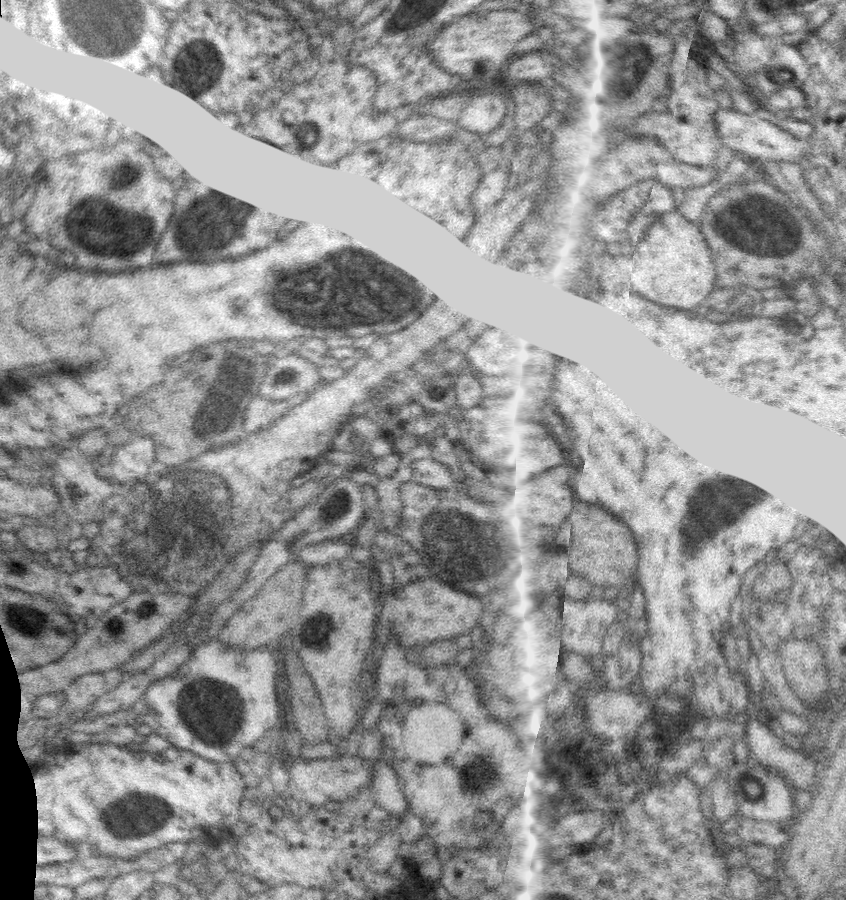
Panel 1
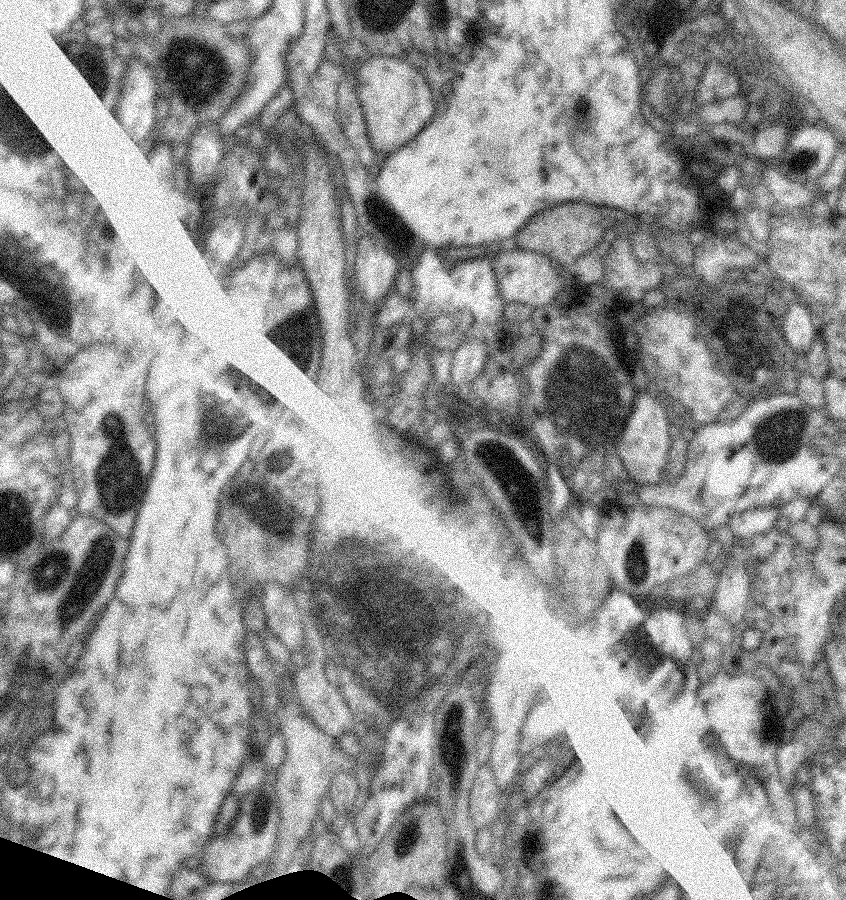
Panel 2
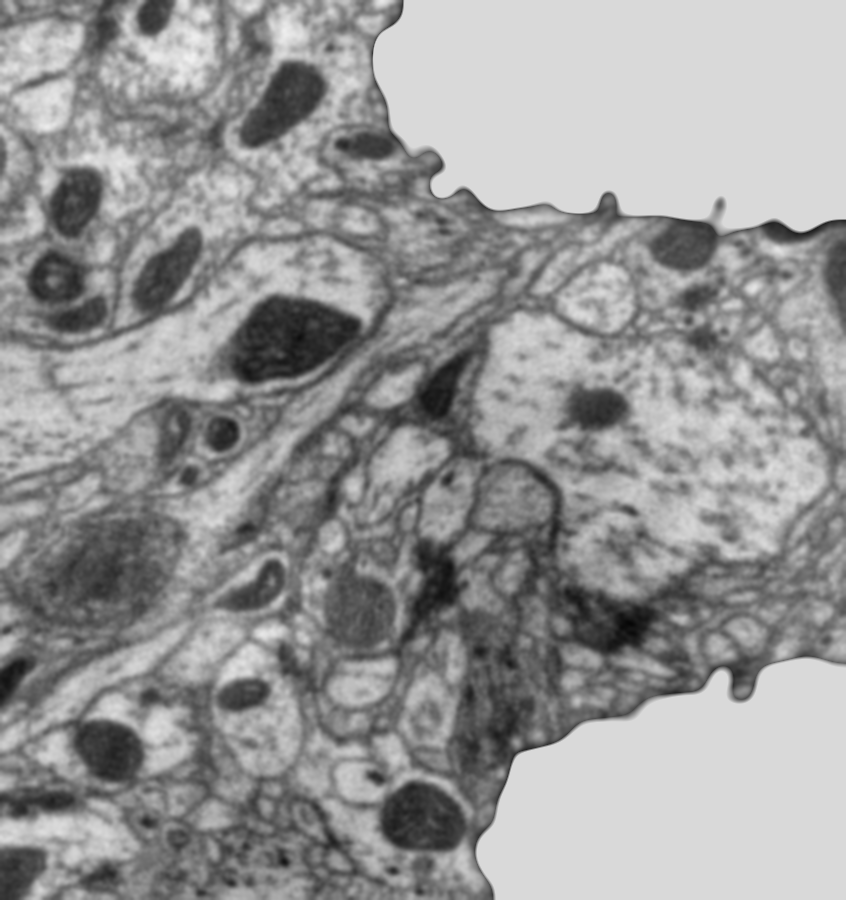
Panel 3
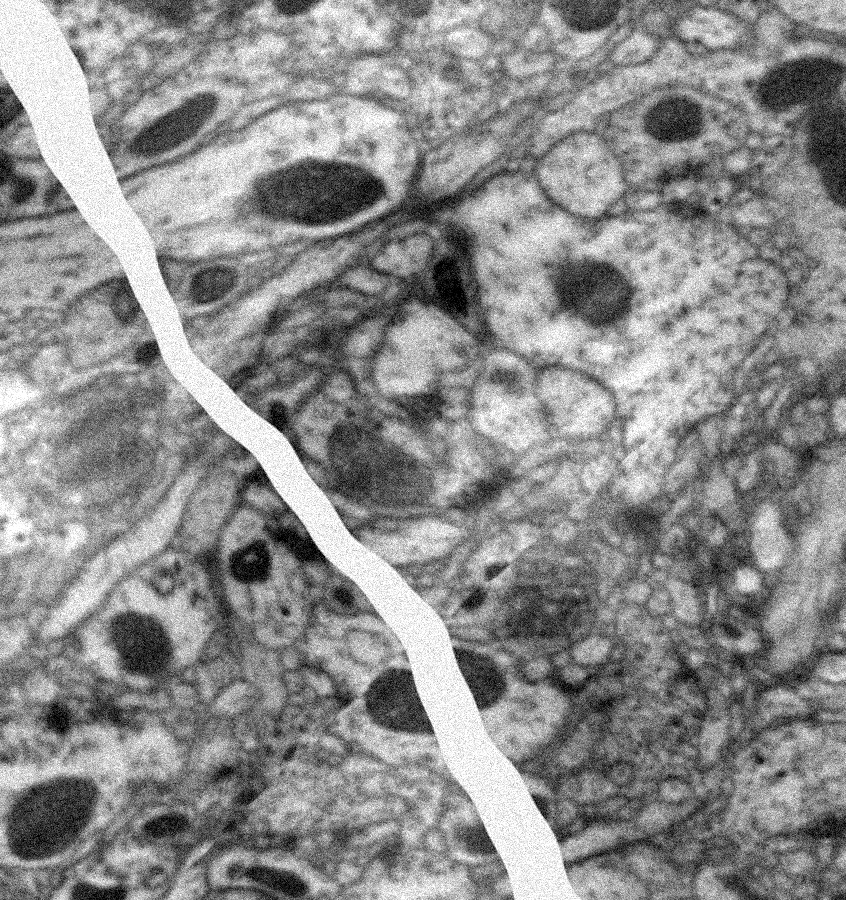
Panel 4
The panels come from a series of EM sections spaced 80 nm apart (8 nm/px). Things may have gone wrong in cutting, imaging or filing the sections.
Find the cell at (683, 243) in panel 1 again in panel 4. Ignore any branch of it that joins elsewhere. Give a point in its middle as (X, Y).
(582, 175)

